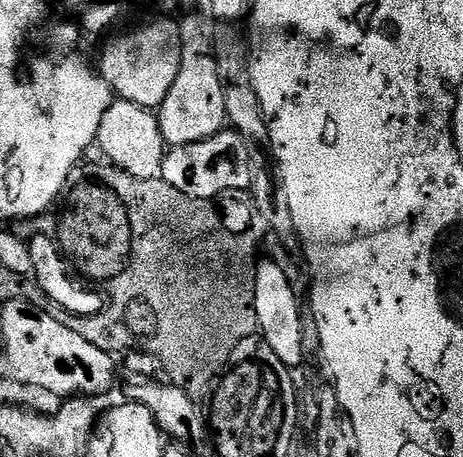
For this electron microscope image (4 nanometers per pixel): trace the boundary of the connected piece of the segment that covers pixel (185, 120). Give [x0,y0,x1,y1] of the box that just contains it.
[159,55,226,145]

